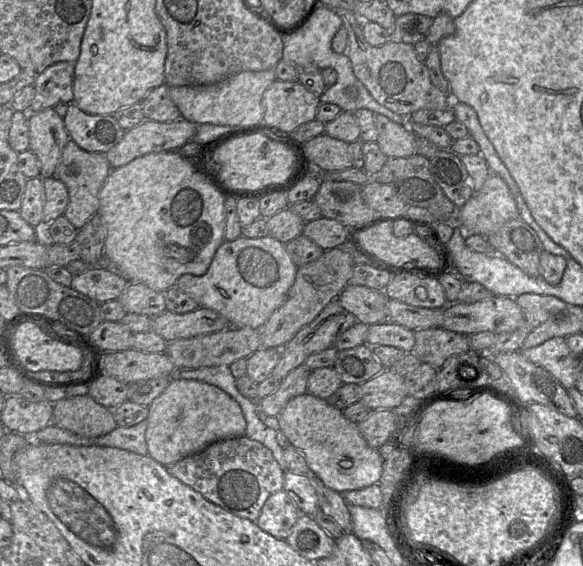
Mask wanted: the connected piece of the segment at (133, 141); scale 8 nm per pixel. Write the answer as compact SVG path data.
M181 117L173 122L145 119L126 130L121 141L105 153L112 169L153 152L178 150L194 139L197 124Z

